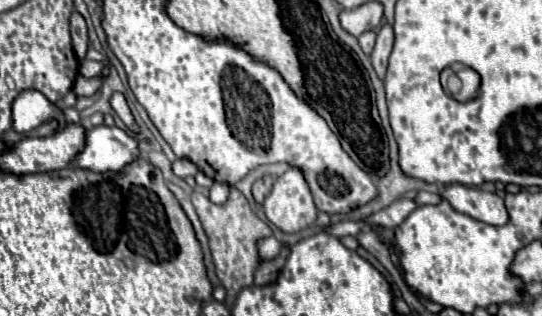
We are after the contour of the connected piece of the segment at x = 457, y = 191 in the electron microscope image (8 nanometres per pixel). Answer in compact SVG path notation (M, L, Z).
M451 184L443 188L443 198L457 212L463 212L485 224L503 226L509 222L509 212L505 208L503 198L499 198L493 192L483 192L483 190L461 186L461 184Z

